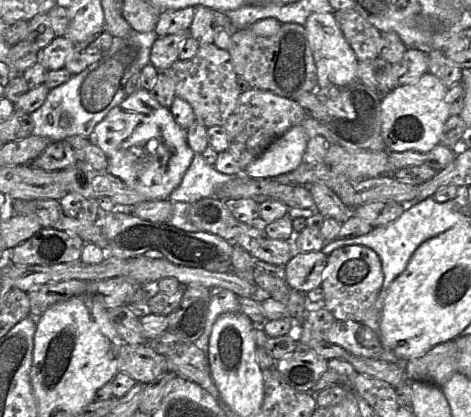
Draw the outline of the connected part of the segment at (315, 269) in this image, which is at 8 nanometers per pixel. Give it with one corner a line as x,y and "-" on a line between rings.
295,252
294,257
283,266
282,276
289,287
306,294
321,286
326,266
325,253

